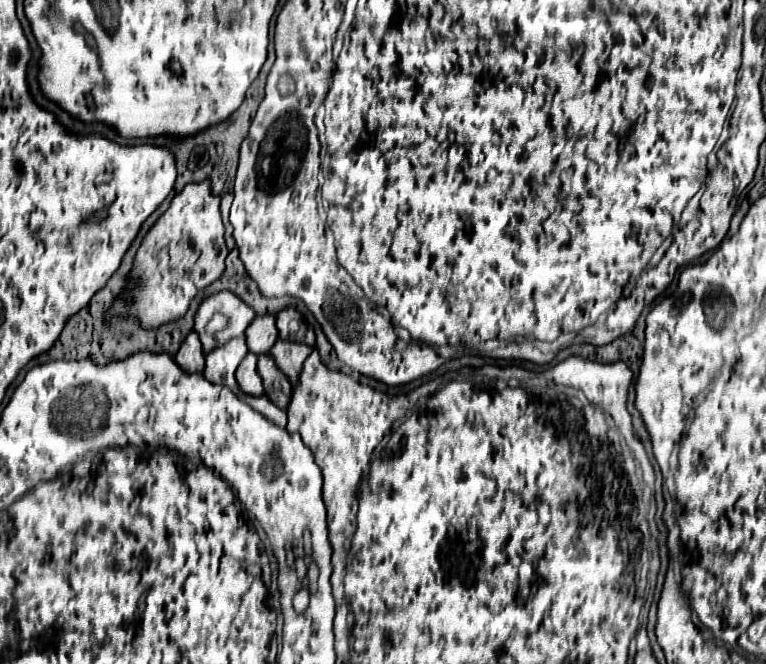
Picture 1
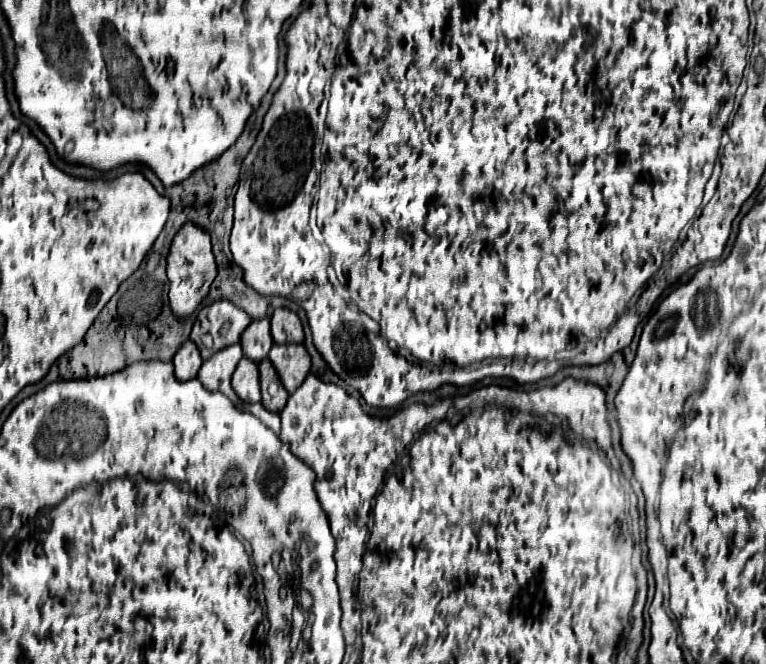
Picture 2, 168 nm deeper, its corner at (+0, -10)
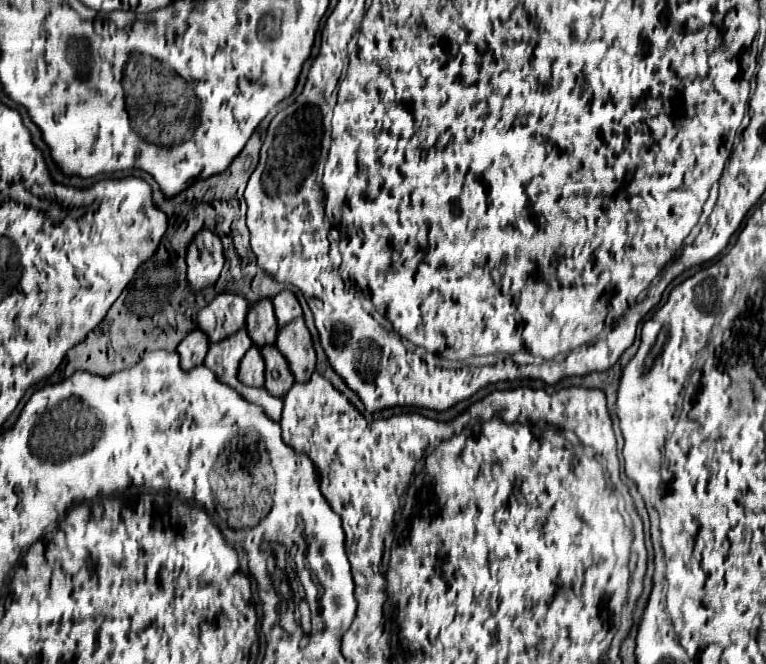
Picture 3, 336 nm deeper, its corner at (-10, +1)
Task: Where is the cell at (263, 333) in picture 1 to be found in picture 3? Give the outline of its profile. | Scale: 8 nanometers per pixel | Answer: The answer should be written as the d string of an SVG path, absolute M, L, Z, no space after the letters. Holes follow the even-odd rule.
M264 298L250 306L248 318L246 318L246 330L258 348L276 342L278 324L276 324L276 316L274 316L270 298Z

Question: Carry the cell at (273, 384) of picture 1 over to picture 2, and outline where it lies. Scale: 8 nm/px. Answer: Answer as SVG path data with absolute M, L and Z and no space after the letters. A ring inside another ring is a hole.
M268 359L258 363L260 369L260 385L262 385L262 405L272 413L280 413L288 401L288 391L282 387L276 369Z

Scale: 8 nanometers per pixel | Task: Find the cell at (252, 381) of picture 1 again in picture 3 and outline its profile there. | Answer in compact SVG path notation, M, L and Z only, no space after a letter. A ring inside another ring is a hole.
M252 346L248 354L242 358L238 378L246 386L264 386L264 360L256 346Z

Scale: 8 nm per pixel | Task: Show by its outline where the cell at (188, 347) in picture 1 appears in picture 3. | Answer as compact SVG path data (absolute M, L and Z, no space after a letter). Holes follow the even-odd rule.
M198 328L192 330L192 334L188 334L178 346L182 368L190 370L194 366L200 366L204 362L204 354L208 352L208 346L210 346L210 342L208 342L206 334L202 334Z

